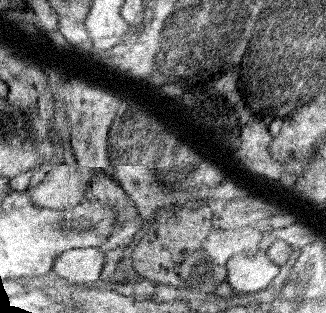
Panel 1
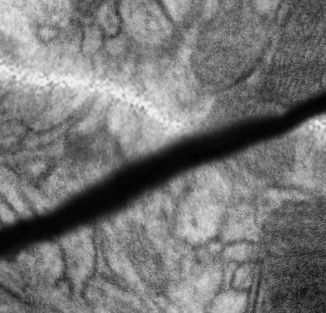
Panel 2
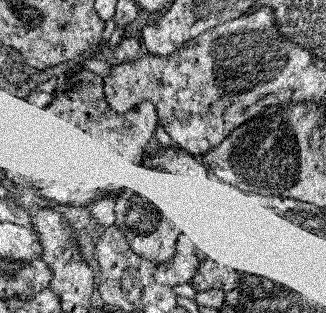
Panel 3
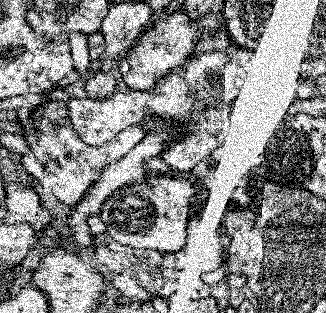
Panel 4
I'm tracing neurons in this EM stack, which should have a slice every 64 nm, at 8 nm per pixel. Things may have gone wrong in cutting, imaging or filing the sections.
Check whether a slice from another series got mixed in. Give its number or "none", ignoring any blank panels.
none

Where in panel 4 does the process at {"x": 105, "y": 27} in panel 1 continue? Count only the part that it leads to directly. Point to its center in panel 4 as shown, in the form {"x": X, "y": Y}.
{"x": 123, "y": 23}

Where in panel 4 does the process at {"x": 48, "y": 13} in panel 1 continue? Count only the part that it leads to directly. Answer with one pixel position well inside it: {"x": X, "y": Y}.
{"x": 79, "y": 46}

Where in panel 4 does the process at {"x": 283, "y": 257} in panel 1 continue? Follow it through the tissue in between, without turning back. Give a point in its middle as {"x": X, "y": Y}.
{"x": 247, "y": 311}

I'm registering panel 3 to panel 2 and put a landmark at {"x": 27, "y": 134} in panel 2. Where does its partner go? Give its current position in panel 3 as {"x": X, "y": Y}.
{"x": 33, "y": 71}

